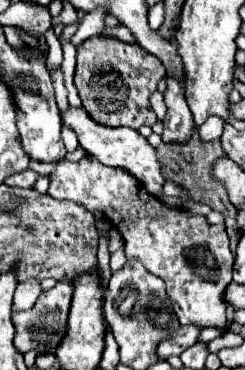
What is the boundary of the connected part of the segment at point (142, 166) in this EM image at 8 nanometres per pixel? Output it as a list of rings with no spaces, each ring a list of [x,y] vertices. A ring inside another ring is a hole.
[[[68,106],[68,110],[62,112],[62,124],[76,132],[76,136],[80,140],[80,146],[90,156],[94,156],[98,162],[102,162],[106,166],[116,166],[116,168],[130,170],[130,174],[134,174],[138,178],[138,182],[142,182],[142,186],[146,186],[146,190],[150,190],[150,194],[156,194],[156,198],[166,206],[182,208],[183,203],[180,199],[174,197],[169,199],[162,195],[164,176],[160,172],[160,162],[156,160],[156,150],[136,130],[130,130],[130,128],[108,128],[108,126],[102,126],[98,122],[92,122],[92,118],[86,114],[86,110],[82,106],[80,108]]]

